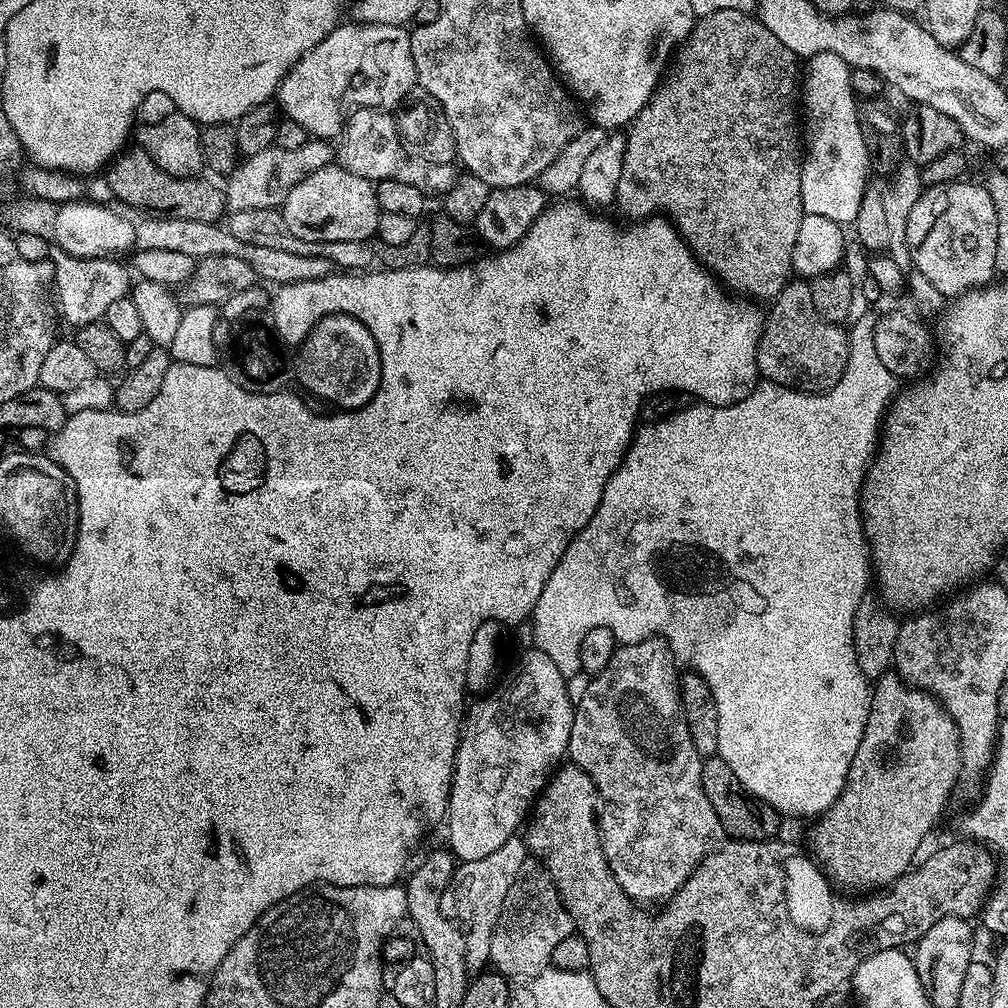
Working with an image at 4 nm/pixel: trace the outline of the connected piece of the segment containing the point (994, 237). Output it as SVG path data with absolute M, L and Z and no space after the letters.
M937 184L923 189L908 215L906 243L911 267L925 276L927 283L944 284L944 280L981 280L989 283L997 275L998 214L994 198L980 184Z

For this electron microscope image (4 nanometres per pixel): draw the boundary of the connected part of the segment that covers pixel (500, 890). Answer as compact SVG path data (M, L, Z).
M514 835L506 842L502 842L498 850L486 854L486 858L465 860L452 873L451 891L454 890L460 895L456 900L456 908L468 919L464 941L469 969L480 970L489 963L490 938L494 934L494 926L498 926L498 914L502 914L502 902L529 856L527 844L519 835Z

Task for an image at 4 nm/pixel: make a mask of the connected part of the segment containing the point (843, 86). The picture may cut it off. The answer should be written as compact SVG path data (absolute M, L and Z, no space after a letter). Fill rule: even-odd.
M829 52L807 57L806 64L808 69L802 72L802 120L806 125L806 151L800 166L802 206L809 216L830 218L830 222L835 224L852 226L858 218L858 206L869 187L870 157L860 129L858 100L852 97L852 88L848 85L850 69L845 60L838 58L838 54Z

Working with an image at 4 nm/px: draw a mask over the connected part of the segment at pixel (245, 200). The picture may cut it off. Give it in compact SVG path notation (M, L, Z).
M310 138L298 150L282 150L270 147L262 150L262 154L254 154L241 159L233 172L227 173L228 185L223 185L222 191L229 213L238 210L266 210L267 208L280 208L284 199L314 170L322 170L333 163L334 148L327 139Z

